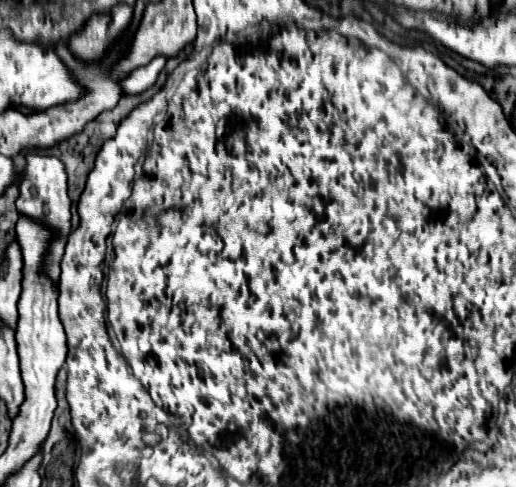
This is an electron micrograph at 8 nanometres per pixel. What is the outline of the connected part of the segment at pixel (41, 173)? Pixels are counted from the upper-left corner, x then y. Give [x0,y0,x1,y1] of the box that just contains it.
[16,154,70,282]

